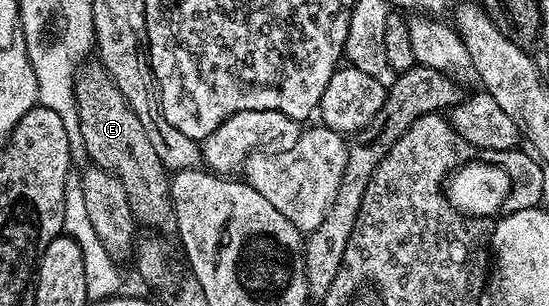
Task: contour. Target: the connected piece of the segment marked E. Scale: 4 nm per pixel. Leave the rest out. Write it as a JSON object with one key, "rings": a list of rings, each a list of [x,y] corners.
{"rings":[[[97,61],[86,62],[73,80],[73,92],[86,156],[96,166],[123,181],[127,201],[138,224],[170,226],[173,223],[173,206],[169,196],[170,172],[163,165],[159,153],[155,153],[151,140],[147,138],[147,129],[143,129],[139,117],[135,117],[135,109],[127,105],[127,97],[119,93],[119,85],[115,85],[108,69]]]}

